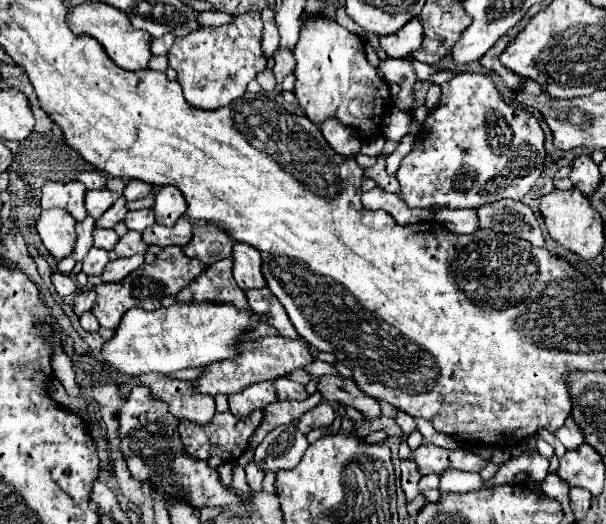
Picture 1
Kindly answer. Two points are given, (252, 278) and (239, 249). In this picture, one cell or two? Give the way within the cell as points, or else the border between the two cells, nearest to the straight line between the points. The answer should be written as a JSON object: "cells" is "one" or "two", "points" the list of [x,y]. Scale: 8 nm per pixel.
{"cells":"one","points":[[246,264]]}

